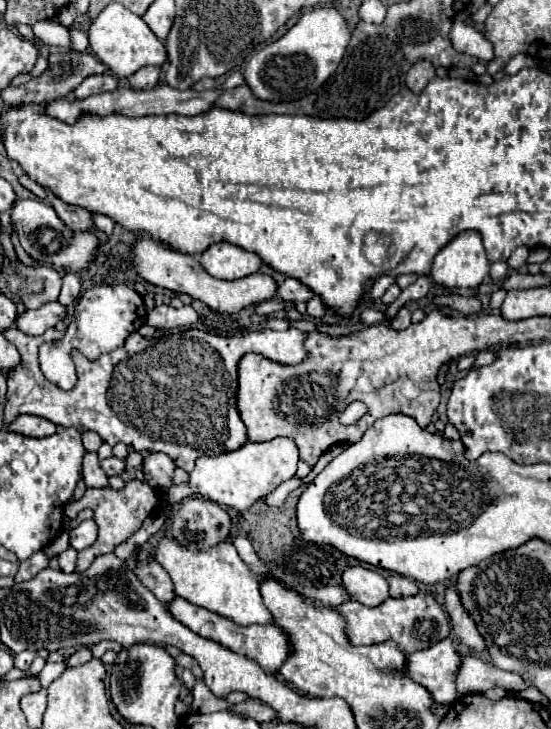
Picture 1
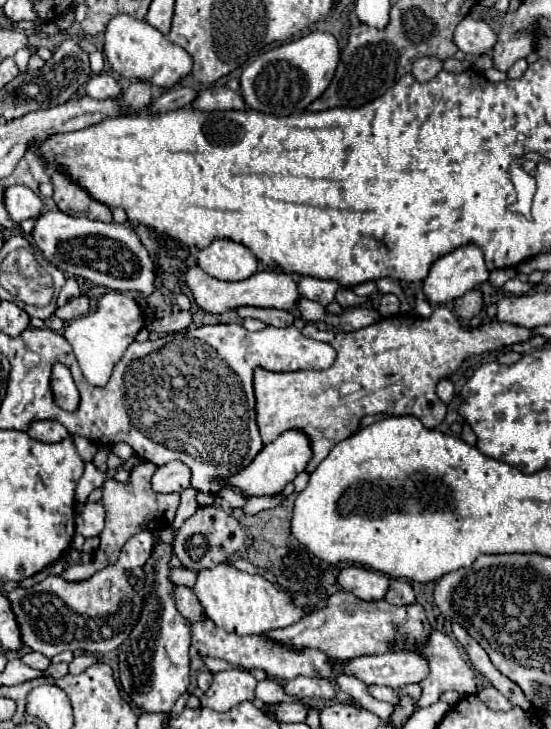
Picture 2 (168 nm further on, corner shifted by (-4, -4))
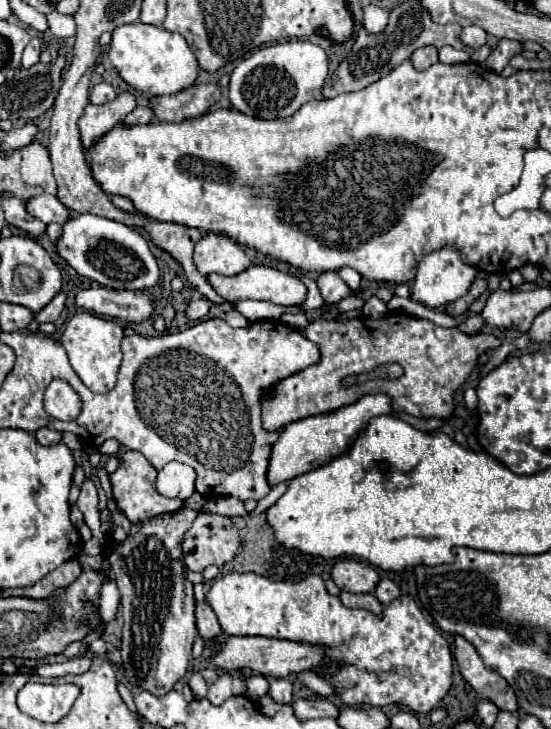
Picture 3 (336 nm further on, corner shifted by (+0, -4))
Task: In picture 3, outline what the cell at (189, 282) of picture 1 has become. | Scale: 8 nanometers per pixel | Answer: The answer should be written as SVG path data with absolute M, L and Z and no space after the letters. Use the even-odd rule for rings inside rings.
M251 266L245 272L235 274L235 276L209 274L207 282L215 288L215 292L219 296L223 296L229 302L261 300L261 302L271 302L271 304L279 304L279 306L297 306L305 300L305 294L307 294L307 288L299 278L289 276L289 274L279 272L277 268L269 268L269 266Z

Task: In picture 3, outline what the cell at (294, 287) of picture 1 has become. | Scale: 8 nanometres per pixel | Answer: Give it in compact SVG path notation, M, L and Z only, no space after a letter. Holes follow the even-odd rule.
M323 272L317 278L317 288L319 288L323 300L329 304L335 304L353 294L353 290L339 278L337 272Z

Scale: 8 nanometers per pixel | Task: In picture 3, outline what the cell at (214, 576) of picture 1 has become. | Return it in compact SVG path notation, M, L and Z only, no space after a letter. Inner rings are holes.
M247 572L247 574L225 574L217 578L211 588L205 592L205 602L213 608L219 626L225 636L267 636L267 638L287 638L301 640L309 644L321 644L327 648L327 658L347 662L333 678L327 678L339 688L339 698L347 706L355 704L371 704L371 706L387 706L387 704L405 704L413 712L431 712L449 692L453 684L453 656L449 642L443 632L437 630L417 608L411 596L399 596L385 610L383 618L367 610L351 610L345 608L337 596L325 592L325 582L321 576L313 574L301 582L273 582L265 576Z

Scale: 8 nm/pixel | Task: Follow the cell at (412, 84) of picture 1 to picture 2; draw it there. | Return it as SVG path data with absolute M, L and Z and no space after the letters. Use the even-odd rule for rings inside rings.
M425 56L425 58L419 58L413 62L413 76L419 80L419 82L429 82L431 78L435 78L439 74L439 70L443 68L443 62L435 56Z

